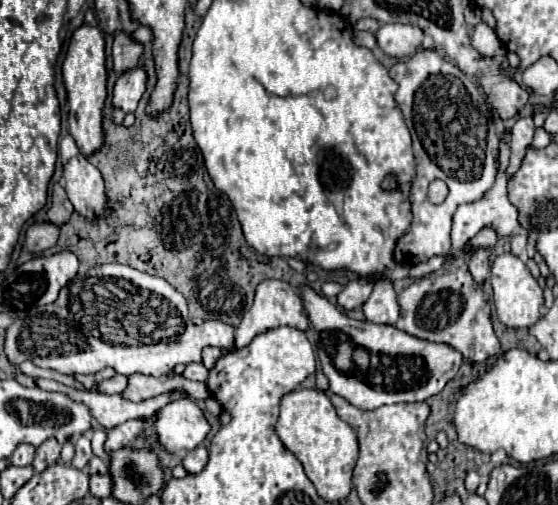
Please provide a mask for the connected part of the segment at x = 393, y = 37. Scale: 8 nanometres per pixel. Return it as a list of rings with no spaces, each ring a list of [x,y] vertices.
[[[402,23],[380,25],[380,29],[376,31],[378,47],[388,57],[394,57],[394,59],[414,55],[420,49],[422,39],[424,39],[424,33],[420,27],[410,27],[410,25],[402,25]]]

